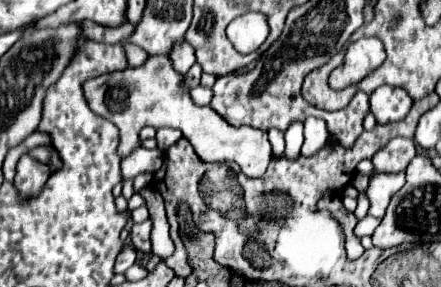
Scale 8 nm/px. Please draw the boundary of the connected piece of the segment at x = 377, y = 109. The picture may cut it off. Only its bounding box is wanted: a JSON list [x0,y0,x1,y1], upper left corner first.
[370,86,412,124]

